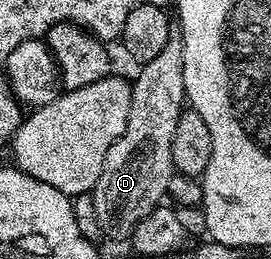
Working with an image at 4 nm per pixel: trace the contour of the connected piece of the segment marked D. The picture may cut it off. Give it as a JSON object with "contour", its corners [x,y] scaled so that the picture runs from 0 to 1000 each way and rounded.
{"contour":[[[635,116],[620,135],[613,174],[598,174],[598,205],[568,220],[568,236],[539,236],[513,263],[502,305],[483,309],[487,386],[480,390],[476,452],[465,459],[465,498],[391,583],[376,629],[376,660],[362,699],[336,730],[347,776],[347,822],[362,822],[362,869],[387,911],[413,923],[469,927],[487,888],[568,803],[609,780],[627,714],[627,683],[642,668],[635,637],[635,548],[642,498],[657,483],[657,452],[686,421],[679,359],[679,301],[672,297],[672,143],[661,116]]]}

